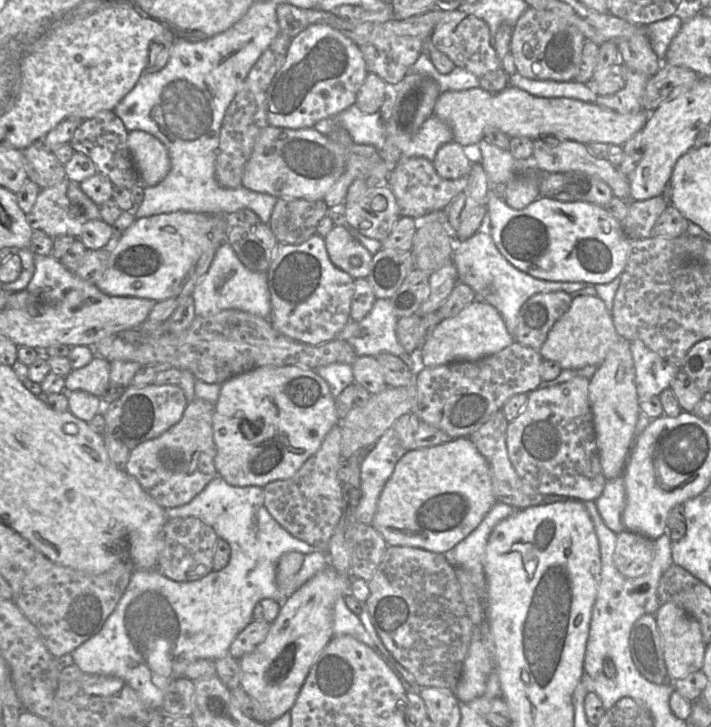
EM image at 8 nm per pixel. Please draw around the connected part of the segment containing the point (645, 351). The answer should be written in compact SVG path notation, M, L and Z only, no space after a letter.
M640 340L630 341L635 368L635 385L640 401L669 389L680 367L653 352Z

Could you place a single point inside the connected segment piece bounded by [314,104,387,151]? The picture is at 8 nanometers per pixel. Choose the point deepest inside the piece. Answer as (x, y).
(369, 129)

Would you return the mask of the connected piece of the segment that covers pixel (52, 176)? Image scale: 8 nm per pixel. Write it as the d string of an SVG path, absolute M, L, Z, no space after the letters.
M43 140L22 150L27 176L40 189L60 184L67 179L64 165L47 149Z

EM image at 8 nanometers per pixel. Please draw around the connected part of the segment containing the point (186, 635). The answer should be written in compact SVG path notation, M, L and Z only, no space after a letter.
M216 476L213 478L206 487L198 493L189 503L175 508L165 508L166 516L168 519L172 518L183 518L183 517L196 517L206 524L210 525L216 532L219 538L224 539L231 548L230 560L226 567L220 571L211 571L205 577L189 582L177 582L169 579L163 575L159 570L134 570L130 577L130 581L126 590L119 600L114 611L109 615L103 624L102 628L87 641L82 643L76 649L71 652L74 664L76 664L83 672L96 675L113 676L124 680L129 684L135 692L138 694L141 701L146 705L148 710L158 710L161 711L164 697L176 677L184 677L183 673L186 667L192 662L198 659L215 660L224 657L229 654L229 648L236 636L253 620L253 610L255 605L262 599L274 599L282 602L282 597L279 593L276 584L276 566L279 558L290 551L299 551L304 554L303 564L296 575L296 589L299 589L304 585L312 576L314 576L318 571L324 569L328 566L328 559L325 551L318 551L318 549L296 537L291 535L287 530L285 530L268 512L264 505L264 493L263 488L259 486L246 486L237 487L228 484L222 477Z

